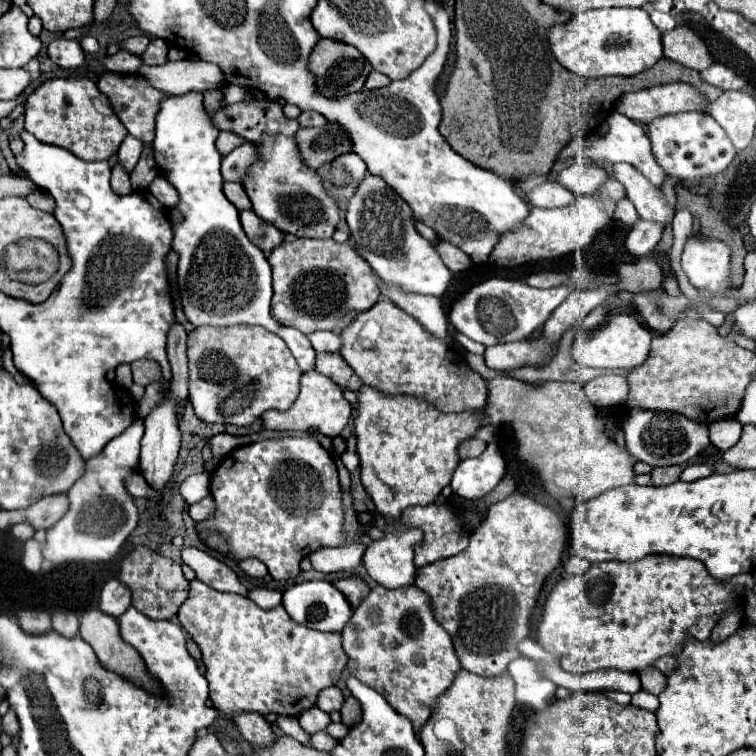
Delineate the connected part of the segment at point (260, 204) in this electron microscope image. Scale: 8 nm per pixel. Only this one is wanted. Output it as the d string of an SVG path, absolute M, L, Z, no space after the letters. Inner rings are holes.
M294 136L264 138L264 142L258 144L258 154L260 162L252 166L244 180L254 212L282 232L290 232L300 238L330 238L340 224L342 212L332 204L316 170L300 162Z

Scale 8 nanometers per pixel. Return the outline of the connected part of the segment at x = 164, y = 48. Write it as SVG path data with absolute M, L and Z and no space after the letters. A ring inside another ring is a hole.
M154 38L150 42L150 46L146 48L146 52L142 54L142 62L148 64L148 66L160 66L168 60L166 54L168 54L168 44L160 38Z

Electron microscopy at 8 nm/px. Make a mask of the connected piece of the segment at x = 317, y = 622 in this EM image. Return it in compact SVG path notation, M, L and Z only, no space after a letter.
M306 580L284 592L282 604L294 622L300 622L308 628L316 628L322 632L342 632L344 624L352 616L352 606L344 598L344 594L326 580Z

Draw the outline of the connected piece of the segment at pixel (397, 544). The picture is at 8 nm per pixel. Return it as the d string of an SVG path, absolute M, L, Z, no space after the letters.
M396 526L384 528L384 538L374 540L364 554L364 566L380 586L404 588L412 586L416 578L414 544L422 540L418 528L396 530Z

